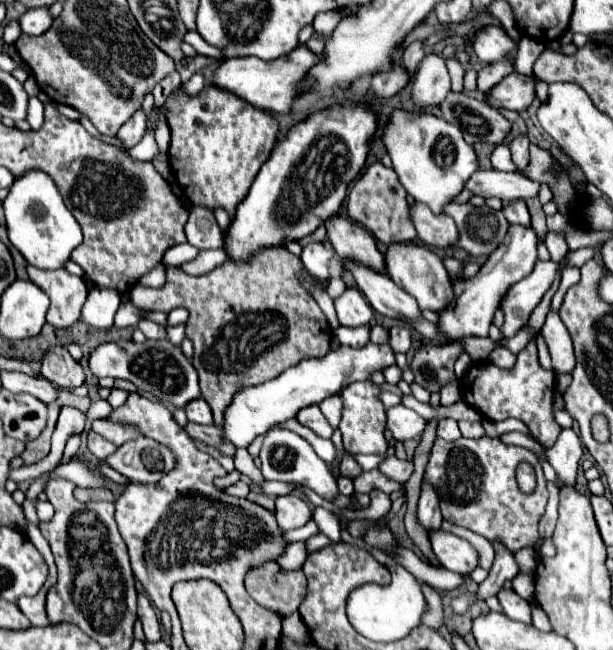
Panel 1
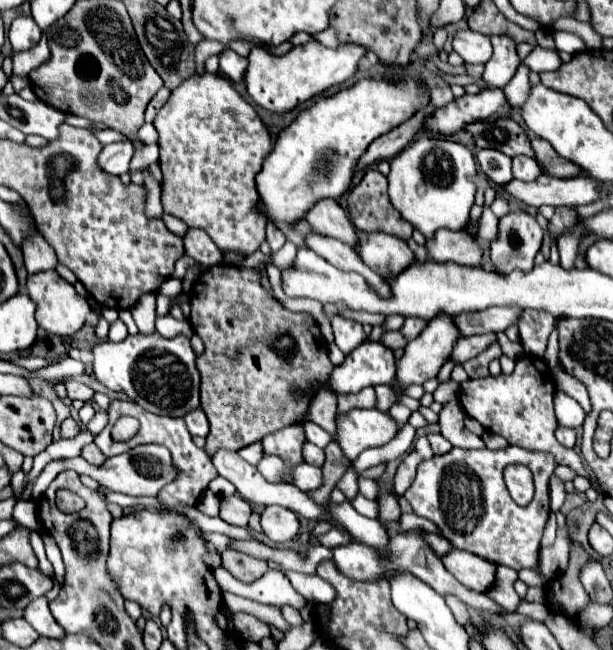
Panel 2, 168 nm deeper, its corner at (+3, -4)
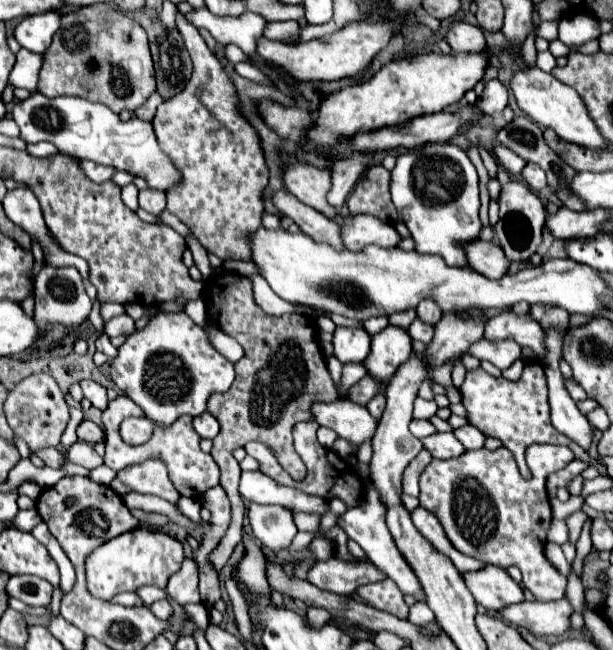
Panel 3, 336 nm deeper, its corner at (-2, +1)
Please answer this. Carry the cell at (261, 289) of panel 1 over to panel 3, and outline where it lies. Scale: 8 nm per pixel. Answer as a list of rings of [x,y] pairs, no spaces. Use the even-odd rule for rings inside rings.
[[[234,272],[210,276],[204,282],[202,300],[206,300],[206,314],[208,314],[210,322],[214,322],[222,332],[232,336],[244,348],[244,358],[240,358],[234,364],[236,366],[236,378],[232,382],[232,388],[228,388],[228,392],[216,392],[208,400],[208,412],[212,416],[216,416],[218,422],[220,422],[220,432],[214,438],[212,458],[220,466],[220,472],[222,472],[220,474],[220,486],[226,490],[226,494],[230,498],[230,504],[232,504],[232,522],[230,522],[222,542],[218,544],[218,548],[214,548],[210,552],[210,556],[208,556],[208,564],[218,572],[226,564],[226,560],[230,558],[234,546],[240,542],[242,520],[244,520],[244,514],[246,514],[244,502],[242,502],[240,492],[238,492],[240,464],[236,462],[232,452],[236,448],[248,444],[250,440],[266,442],[268,446],[272,446],[276,450],[278,462],[284,466],[284,470],[290,472],[290,476],[296,476],[298,480],[302,480],[306,476],[306,466],[296,456],[296,452],[292,448],[292,426],[296,422],[302,422],[302,420],[312,420],[312,404],[316,404],[316,402],[332,402],[338,396],[336,396],[332,378],[330,378],[328,368],[326,368],[326,358],[324,358],[322,348],[320,348],[320,344],[316,340],[316,322],[310,316],[304,316],[304,314],[284,314],[284,316],[266,314],[254,300],[252,280],[248,276],[240,276],[240,274],[234,274]]]

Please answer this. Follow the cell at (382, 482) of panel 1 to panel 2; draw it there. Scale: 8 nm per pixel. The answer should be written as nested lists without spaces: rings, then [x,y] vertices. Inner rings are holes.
[[[521,447],[499,451],[451,449],[419,465],[405,499],[417,515],[431,519],[455,549],[469,551],[495,565],[513,567],[515,571],[533,569],[539,573],[539,543],[549,517],[549,477],[555,467],[557,461],[553,455]],[[509,463],[527,465],[533,473],[535,497],[527,507],[517,505],[505,487],[503,469]]]

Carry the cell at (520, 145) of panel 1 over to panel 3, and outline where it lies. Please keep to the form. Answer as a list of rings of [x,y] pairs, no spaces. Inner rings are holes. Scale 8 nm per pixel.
[[[526,164],[524,170],[522,170],[522,178],[526,180],[526,184],[532,188],[532,190],[546,190],[546,174],[544,170],[538,166],[538,164]]]

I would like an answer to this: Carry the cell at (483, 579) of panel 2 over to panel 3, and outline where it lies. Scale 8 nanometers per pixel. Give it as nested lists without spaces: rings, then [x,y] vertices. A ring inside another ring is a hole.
[[[486,564],[480,570],[472,572],[462,572],[464,582],[468,584],[468,590],[472,592],[474,600],[484,606],[486,610],[498,612],[506,604],[516,604],[522,602],[522,588],[518,582],[510,578],[506,570],[494,564]]]

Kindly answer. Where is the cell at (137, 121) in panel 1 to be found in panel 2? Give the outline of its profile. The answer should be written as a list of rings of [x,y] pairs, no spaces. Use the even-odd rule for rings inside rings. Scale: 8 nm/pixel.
[[[129,141],[123,143],[111,143],[105,145],[99,159],[97,159],[97,167],[109,175],[121,177],[123,173],[127,173],[129,169],[129,161],[133,157],[133,145]]]

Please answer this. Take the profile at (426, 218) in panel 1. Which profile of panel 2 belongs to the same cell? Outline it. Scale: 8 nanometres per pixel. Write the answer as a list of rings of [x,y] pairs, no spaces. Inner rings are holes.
[[[439,229],[439,233],[435,233],[435,241],[427,241],[425,247],[429,257],[435,261],[455,261],[469,267],[479,267],[483,257],[477,241],[465,231]]]

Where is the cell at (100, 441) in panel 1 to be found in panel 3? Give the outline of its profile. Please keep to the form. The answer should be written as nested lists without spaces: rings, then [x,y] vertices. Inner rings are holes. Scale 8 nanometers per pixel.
[[[78,440],[78,442],[74,442],[74,444],[70,446],[70,450],[68,450],[68,460],[74,462],[74,464],[84,466],[84,468],[88,468],[88,470],[92,470],[92,468],[96,468],[96,466],[102,464],[102,458],[96,454],[94,446],[92,446],[92,444],[84,444],[82,440]]]

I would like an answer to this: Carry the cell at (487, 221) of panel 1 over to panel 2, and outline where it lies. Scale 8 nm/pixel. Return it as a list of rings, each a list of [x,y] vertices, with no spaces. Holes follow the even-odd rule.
[[[489,207],[483,209],[483,217],[479,221],[479,239],[487,239],[487,241],[493,241],[495,239],[495,233],[497,233],[497,217],[491,213]]]

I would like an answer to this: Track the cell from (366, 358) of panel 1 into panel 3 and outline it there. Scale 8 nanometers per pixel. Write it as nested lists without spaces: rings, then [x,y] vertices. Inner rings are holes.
[[[386,326],[382,332],[372,336],[372,346],[364,368],[372,378],[390,380],[398,366],[408,360],[412,354],[412,340],[406,330],[396,326]]]

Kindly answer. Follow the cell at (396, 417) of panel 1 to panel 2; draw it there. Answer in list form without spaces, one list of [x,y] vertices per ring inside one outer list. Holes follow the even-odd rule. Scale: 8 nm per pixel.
[[[351,409],[345,415],[335,417],[337,445],[349,461],[369,447],[381,447],[395,437],[399,425],[389,413],[377,409]]]

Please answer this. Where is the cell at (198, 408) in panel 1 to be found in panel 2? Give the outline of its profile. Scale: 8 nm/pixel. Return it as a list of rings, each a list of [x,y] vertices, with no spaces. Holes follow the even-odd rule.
[[[195,409],[191,413],[187,413],[185,417],[185,423],[187,423],[187,429],[191,435],[197,435],[197,437],[207,437],[209,433],[209,423],[207,423],[207,417],[201,409]]]

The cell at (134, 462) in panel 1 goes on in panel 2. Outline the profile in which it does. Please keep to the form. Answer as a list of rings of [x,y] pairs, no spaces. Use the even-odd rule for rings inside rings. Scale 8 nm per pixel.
[[[139,445],[135,449],[131,449],[129,453],[117,455],[107,459],[103,465],[95,467],[95,465],[87,465],[87,461],[83,461],[83,457],[73,457],[73,459],[55,459],[51,463],[45,465],[45,469],[41,471],[39,479],[33,485],[33,493],[31,499],[37,501],[45,489],[49,487],[49,483],[61,473],[61,471],[75,471],[79,475],[89,475],[93,477],[101,487],[105,487],[107,491],[117,491],[117,493],[125,493],[125,495],[147,495],[147,497],[155,497],[167,483],[171,483],[175,479],[175,467],[171,465],[171,453],[167,453],[167,449],[163,449],[161,445]]]

